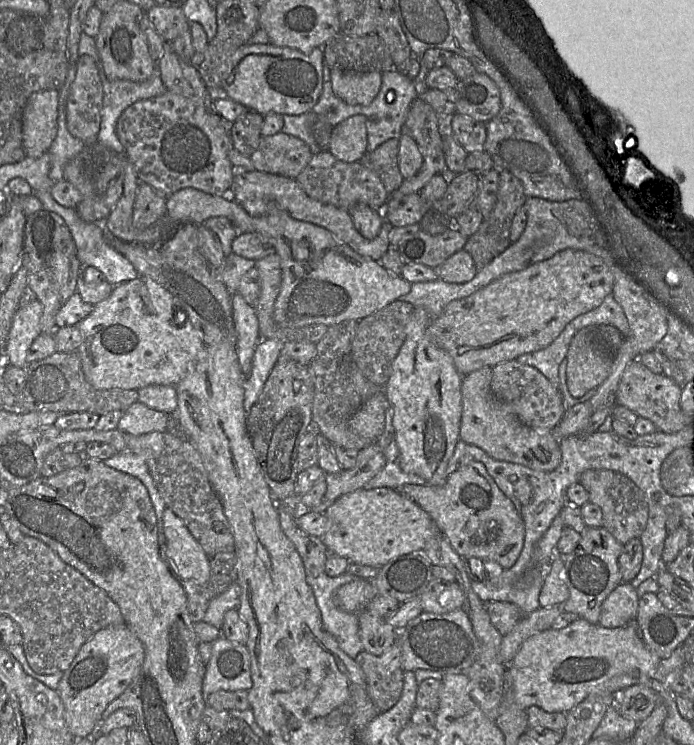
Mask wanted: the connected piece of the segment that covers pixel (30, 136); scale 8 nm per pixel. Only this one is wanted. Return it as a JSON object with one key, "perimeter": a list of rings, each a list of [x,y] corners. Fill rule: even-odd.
{"perimeter":[[[41,90],[28,98],[23,111],[26,156],[40,158],[49,151],[58,131],[58,90]]]}

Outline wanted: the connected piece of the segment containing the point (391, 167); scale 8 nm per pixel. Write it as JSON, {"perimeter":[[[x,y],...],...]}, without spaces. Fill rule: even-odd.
{"perimeter":[[[392,138],[359,161],[378,175],[389,194],[396,191],[404,179],[398,167],[398,150],[399,139]]]}

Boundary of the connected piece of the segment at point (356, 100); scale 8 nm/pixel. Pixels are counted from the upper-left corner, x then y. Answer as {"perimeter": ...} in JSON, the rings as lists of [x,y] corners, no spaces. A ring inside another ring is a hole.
{"perimeter":[[[332,68],[332,88],[335,95],[350,105],[369,105],[379,93],[382,73],[355,72]]]}

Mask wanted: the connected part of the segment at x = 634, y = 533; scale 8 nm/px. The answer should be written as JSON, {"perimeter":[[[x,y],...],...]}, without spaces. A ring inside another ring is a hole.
{"perimeter":[[[587,470],[582,473],[579,484],[589,494],[589,503],[597,505],[603,514],[603,528],[622,545],[640,538],[648,521],[649,505],[645,495],[628,477],[611,470]]]}

